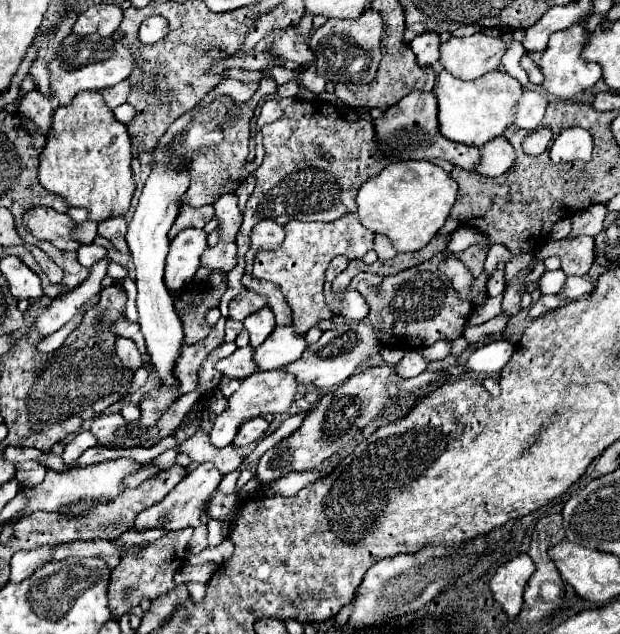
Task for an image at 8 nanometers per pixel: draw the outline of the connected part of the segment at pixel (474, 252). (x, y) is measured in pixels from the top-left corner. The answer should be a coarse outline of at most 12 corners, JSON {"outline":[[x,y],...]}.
{"outline":[[471,245],[457,253],[473,275],[481,275],[489,249]]}

